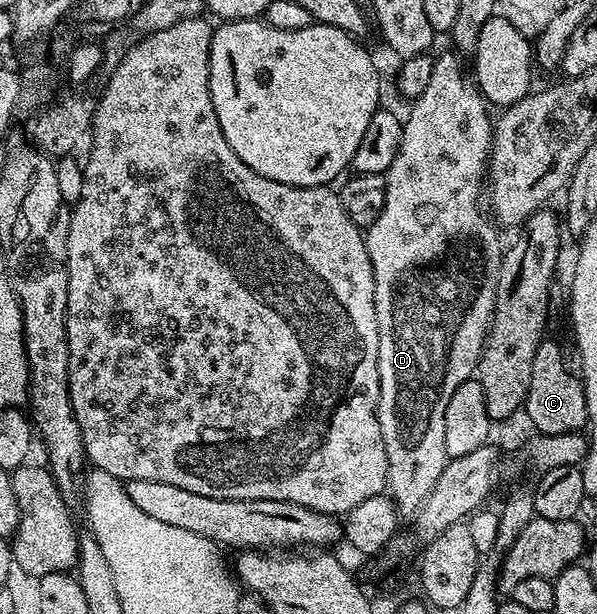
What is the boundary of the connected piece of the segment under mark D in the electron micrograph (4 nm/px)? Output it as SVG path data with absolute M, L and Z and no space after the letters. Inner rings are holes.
M457 51L437 53L432 66L432 78L428 82L424 94L409 105L410 117L405 117L402 126L402 141L398 147L396 158L387 172L386 197L384 210L376 218L376 222L365 229L366 249L374 271L374 305L376 306L376 322L380 334L380 350L378 351L378 377L380 378L380 398L378 399L378 421L384 438L384 450L388 458L388 474L386 483L389 495L403 517L413 517L422 507L424 498L436 486L436 478L444 470L447 462L444 446L444 410L448 410L448 398L456 394L456 386L475 375L478 360L482 357L482 348L486 345L486 331L490 329L490 319L494 313L496 302L496 286L504 255L504 243L498 237L499 229L489 215L482 213L484 208L484 181L488 176L490 163L490 141L494 138L492 116L486 113L487 105L482 99L478 85L469 75L462 73L463 57Z

